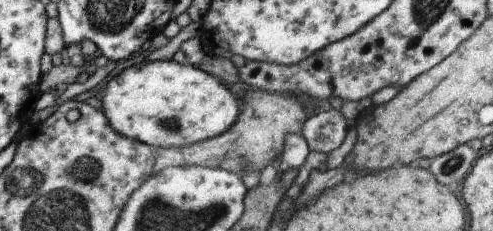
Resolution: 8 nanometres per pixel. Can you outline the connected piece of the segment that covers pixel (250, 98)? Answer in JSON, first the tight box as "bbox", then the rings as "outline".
{"bbox":[152,90,308,174],"outline":[[[248,90],[240,98],[240,112],[236,116],[236,122],[232,122],[230,130],[210,140],[202,140],[202,142],[188,144],[182,148],[158,148],[154,154],[152,174],[172,164],[212,166],[212,168],[222,168],[234,174],[242,174],[244,170],[254,170],[254,172],[262,170],[280,156],[284,136],[298,134],[306,118],[308,116],[304,112],[304,106],[294,94],[272,94],[264,90]]]}

